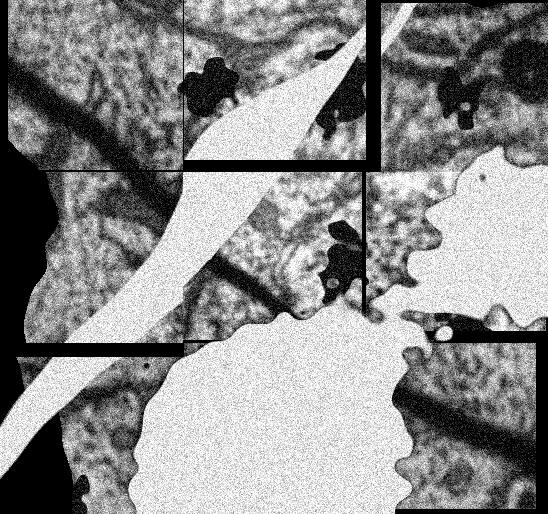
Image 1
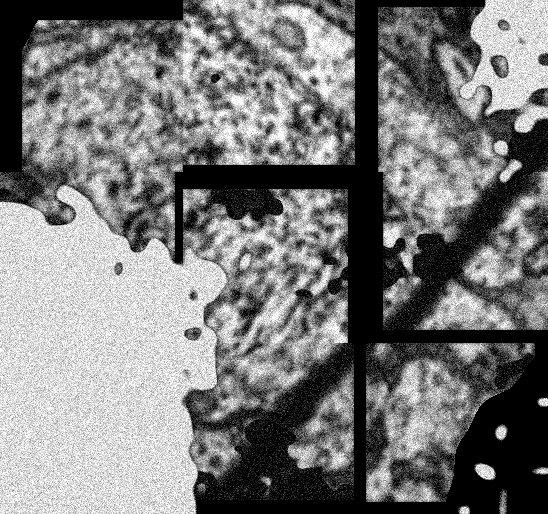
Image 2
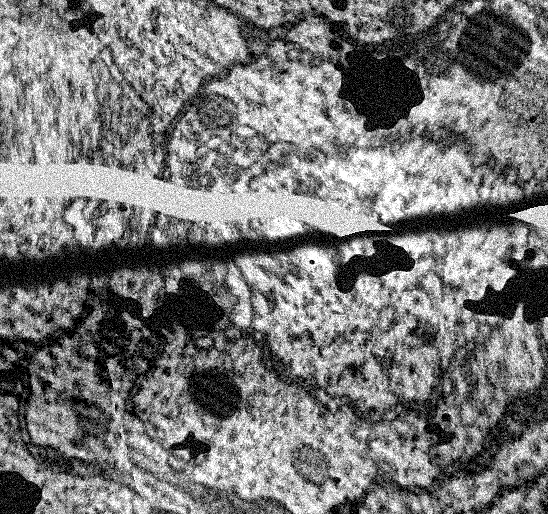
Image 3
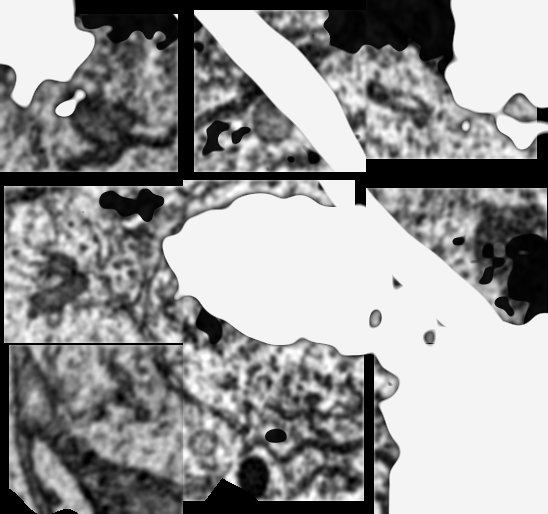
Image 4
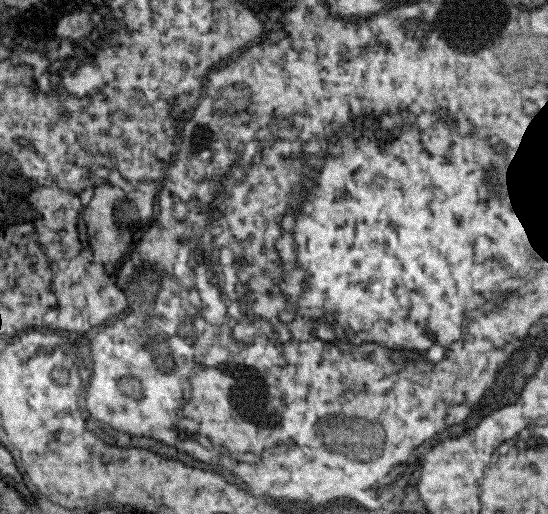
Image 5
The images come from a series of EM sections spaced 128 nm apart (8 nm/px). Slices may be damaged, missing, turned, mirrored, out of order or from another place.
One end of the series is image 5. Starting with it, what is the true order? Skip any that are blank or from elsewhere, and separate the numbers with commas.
5, 3, 1, 4, 2

